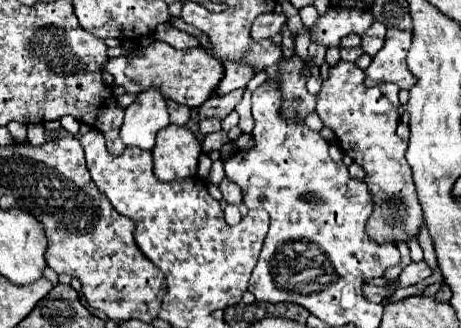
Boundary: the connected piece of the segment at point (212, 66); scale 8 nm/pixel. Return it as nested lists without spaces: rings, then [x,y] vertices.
[[[159,40],[151,42],[147,48],[139,48],[131,56],[111,58],[105,64],[105,70],[111,72],[111,76],[115,78],[115,84],[123,86],[125,92],[139,94],[155,86],[163,92],[165,98],[185,104],[189,108],[199,108],[213,94],[213,90],[223,78],[223,64],[217,62],[217,58],[213,58],[201,46],[189,48],[189,50],[175,50],[173,46]]]

